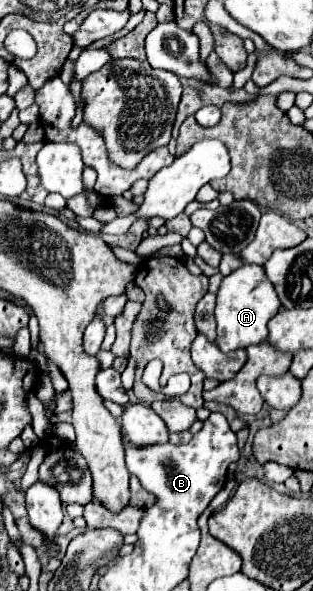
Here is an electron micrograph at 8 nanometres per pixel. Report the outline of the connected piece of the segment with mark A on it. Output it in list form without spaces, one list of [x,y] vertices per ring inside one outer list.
[[[247,265],[235,269],[231,275],[223,277],[221,287],[217,291],[217,307],[215,307],[215,319],[217,319],[217,347],[223,353],[245,349],[249,345],[257,345],[267,339],[267,321],[277,315],[281,309],[281,303],[277,299],[277,293],[273,291],[273,285],[267,281],[263,267],[259,265]]]

